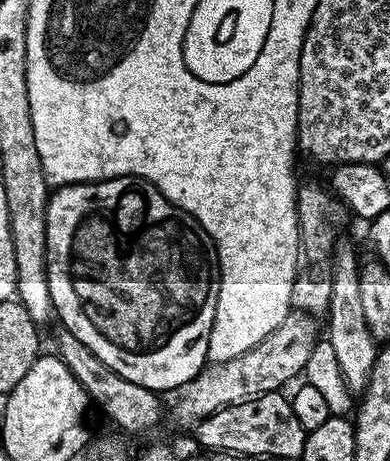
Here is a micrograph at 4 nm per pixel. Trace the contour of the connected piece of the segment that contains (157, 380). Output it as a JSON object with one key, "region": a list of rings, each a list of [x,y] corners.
{"region":[[[110,177],[107,181],[85,181],[79,185],[61,185],[49,196],[48,206],[46,207],[46,251],[48,252],[48,282],[50,283],[50,295],[52,296],[52,307],[59,324],[63,328],[69,329],[74,335],[74,339],[79,339],[81,343],[86,343],[86,347],[90,347],[90,351],[94,351],[94,355],[98,355],[98,359],[102,359],[102,363],[106,363],[106,367],[110,367],[110,371],[118,371],[118,375],[122,375],[122,379],[130,379],[130,383],[138,383],[147,389],[155,389],[157,391],[165,391],[164,389],[179,390],[181,387],[193,381],[205,368],[208,361],[208,340],[210,339],[210,331],[214,323],[214,311],[216,310],[216,296],[220,290],[220,263],[216,255],[216,247],[211,239],[206,235],[206,231],[196,222],[192,216],[186,211],[182,211],[172,202],[157,191],[155,185],[151,185],[149,181],[141,181],[139,177]]]}

